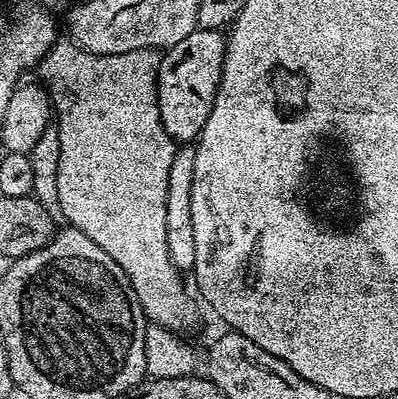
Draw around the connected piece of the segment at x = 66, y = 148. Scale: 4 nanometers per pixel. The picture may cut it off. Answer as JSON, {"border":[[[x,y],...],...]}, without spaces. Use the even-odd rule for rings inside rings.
{"border":[[[57,40],[46,52],[46,56],[38,64],[38,70],[48,74],[52,81],[50,85],[50,97],[54,103],[54,118],[58,123],[58,144],[60,145],[60,155],[58,156],[58,204],[60,214],[65,218],[67,225],[73,230],[82,232],[102,248],[126,272],[130,284],[134,288],[134,296],[138,296],[138,304],[142,308],[145,319],[151,325],[161,326],[173,332],[184,332],[187,326],[192,326],[196,322],[196,314],[192,311],[192,302],[188,299],[188,294],[184,291],[184,282],[181,271],[170,260],[170,247],[166,245],[166,180],[170,176],[170,164],[174,161],[174,152],[177,143],[166,132],[162,124],[162,116],[158,112],[158,92],[156,91],[156,71],[160,68],[162,57],[159,50],[147,50],[138,48],[134,52],[122,52],[121,54],[91,54],[88,50],[83,50],[71,40]]]}

